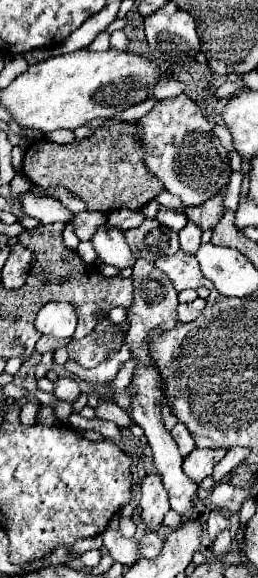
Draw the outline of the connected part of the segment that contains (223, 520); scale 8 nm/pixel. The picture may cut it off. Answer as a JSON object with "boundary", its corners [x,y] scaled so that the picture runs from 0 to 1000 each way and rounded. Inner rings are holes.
{"boundary":[[[822,881],[814,891],[806,891],[806,922],[814,922],[814,933],[829,936],[837,926],[860,915],[884,915],[884,912],[891,912],[891,894],[868,891],[860,881]]]}

